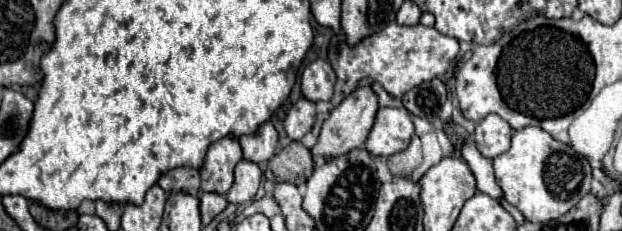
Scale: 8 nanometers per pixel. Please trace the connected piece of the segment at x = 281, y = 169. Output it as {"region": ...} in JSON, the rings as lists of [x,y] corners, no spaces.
{"region":[[[293,141],[269,161],[269,169],[273,171],[277,183],[301,185],[311,177],[315,161],[311,151],[301,141]]]}

